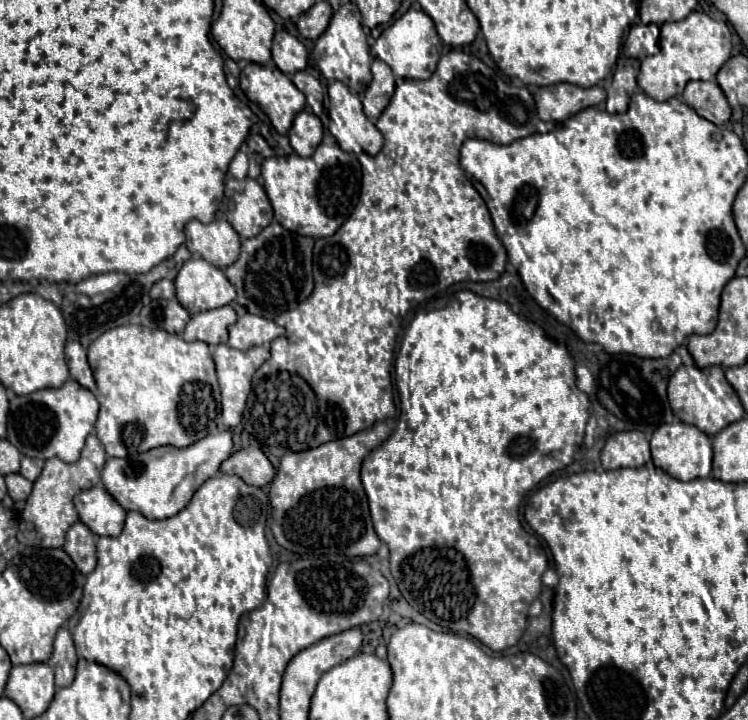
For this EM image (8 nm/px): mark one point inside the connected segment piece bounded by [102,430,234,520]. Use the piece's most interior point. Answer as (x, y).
(159, 483)

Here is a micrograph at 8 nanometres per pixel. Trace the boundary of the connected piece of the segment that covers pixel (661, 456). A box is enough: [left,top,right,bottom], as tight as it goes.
[650,415,713,480]

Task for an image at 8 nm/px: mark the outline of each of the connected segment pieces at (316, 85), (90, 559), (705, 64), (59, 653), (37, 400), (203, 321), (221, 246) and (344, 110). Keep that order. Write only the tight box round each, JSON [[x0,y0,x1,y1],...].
[[292,72,324,116],[64,522,96,574],[638,12,731,102],[48,628,76,688],[8,380,98,462],[182,306,236,346],[186,220,240,268],[327,82,382,156]]

